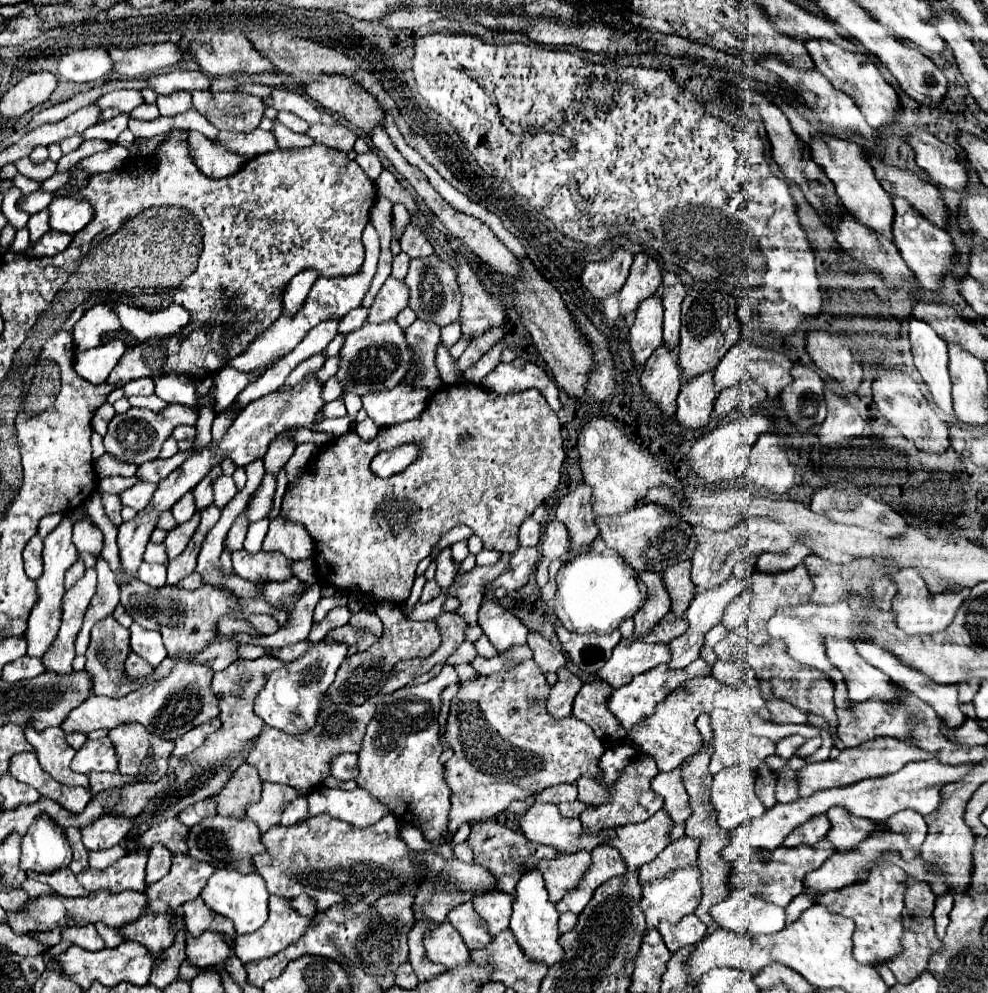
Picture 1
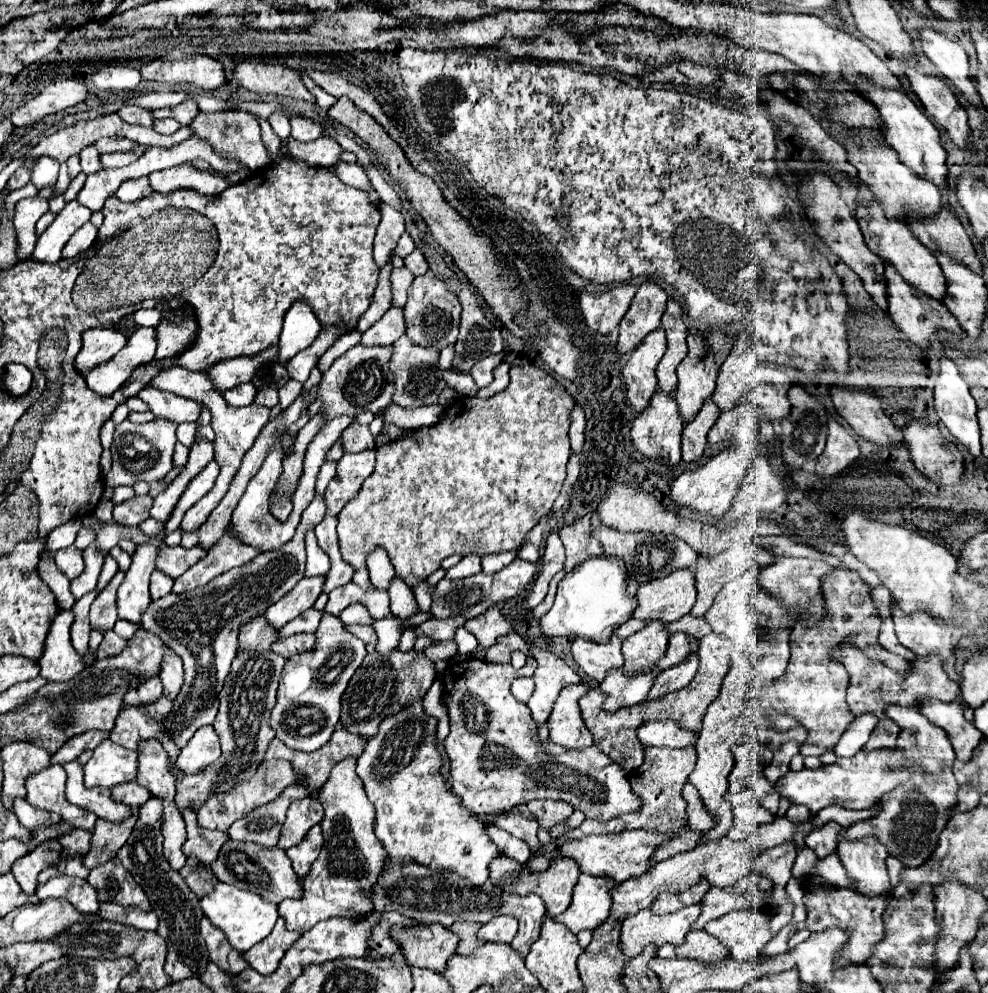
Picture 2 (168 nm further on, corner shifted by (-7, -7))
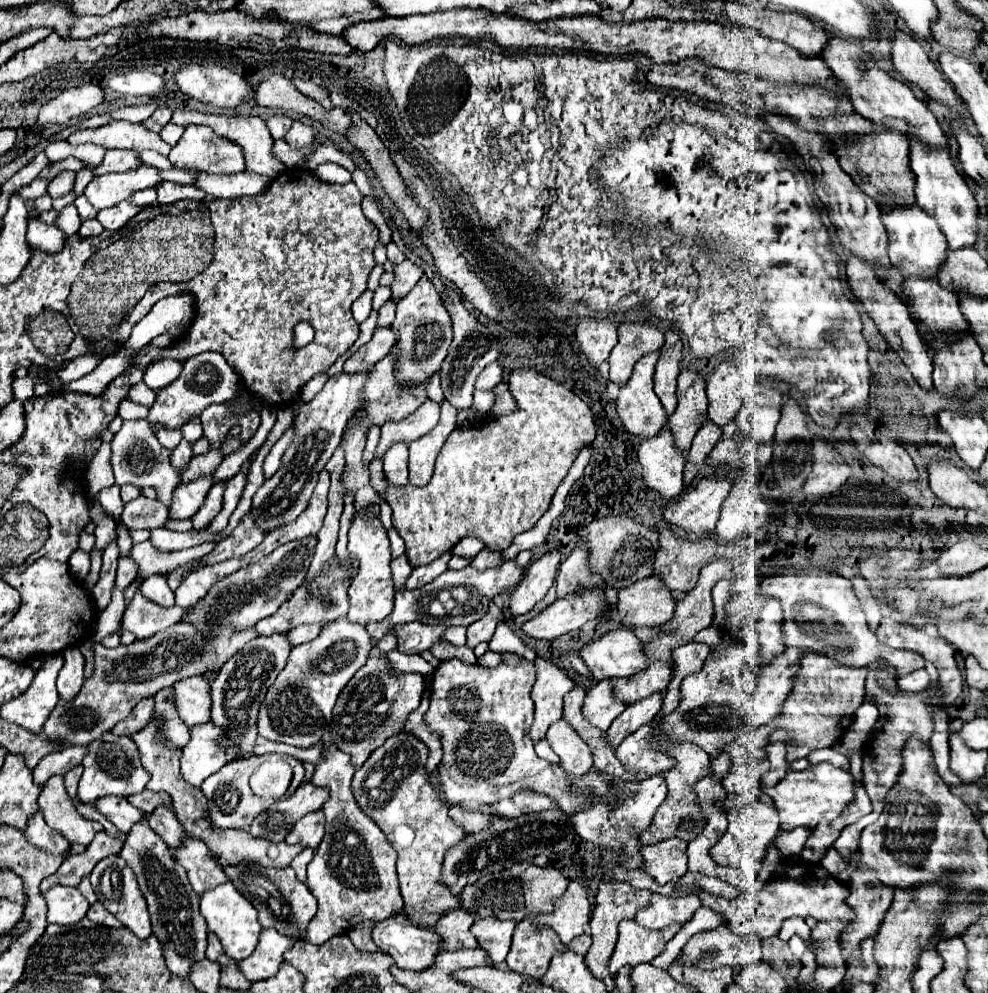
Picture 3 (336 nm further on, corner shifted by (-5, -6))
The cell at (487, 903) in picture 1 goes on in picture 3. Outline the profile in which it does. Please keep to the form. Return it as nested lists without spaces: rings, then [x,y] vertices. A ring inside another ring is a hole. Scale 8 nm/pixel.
[[[486,917],[480,919],[472,925],[472,935],[478,939],[480,947],[488,951],[490,959],[494,965],[504,963],[508,949],[510,949],[510,941],[512,941],[512,931],[516,927],[516,921],[500,921],[494,917]]]

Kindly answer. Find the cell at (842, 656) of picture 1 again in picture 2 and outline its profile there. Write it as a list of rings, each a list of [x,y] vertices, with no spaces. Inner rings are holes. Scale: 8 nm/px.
[[[892,706],[888,708],[888,716],[892,716],[902,728],[896,748],[904,752],[902,768],[912,768],[912,776],[884,794],[884,804],[878,816],[852,824],[844,836],[848,840],[862,840],[872,836],[886,846],[890,856],[896,856],[904,866],[916,868],[922,866],[936,850],[938,836],[944,830],[948,818],[951,818],[951,808],[957,803],[960,786],[953,773],[956,757],[952,752],[952,744],[948,744],[948,736],[944,736],[944,730],[936,728],[916,708]]]

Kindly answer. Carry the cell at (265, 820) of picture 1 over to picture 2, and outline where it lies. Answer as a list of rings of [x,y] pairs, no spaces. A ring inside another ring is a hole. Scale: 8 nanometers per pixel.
[[[310,796],[308,800],[296,800],[288,808],[288,818],[284,822],[278,848],[288,850],[292,846],[298,846],[306,838],[308,830],[320,824],[322,818],[324,818],[324,812],[320,808],[320,802],[314,796]]]

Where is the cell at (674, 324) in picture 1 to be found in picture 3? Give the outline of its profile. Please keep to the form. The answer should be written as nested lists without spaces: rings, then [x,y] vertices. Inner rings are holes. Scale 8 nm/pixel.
[[[668,329],[654,373],[654,391],[668,415],[672,415],[676,407],[676,377],[680,371],[680,359],[682,359],[680,335],[676,333],[676,329]]]

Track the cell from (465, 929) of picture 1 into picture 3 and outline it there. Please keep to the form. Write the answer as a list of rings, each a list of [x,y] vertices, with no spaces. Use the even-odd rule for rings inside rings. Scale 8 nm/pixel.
[[[454,909],[444,913],[440,921],[434,925],[434,931],[444,939],[442,949],[458,951],[464,947],[478,947],[478,941],[470,933],[472,923],[474,917],[464,909]]]

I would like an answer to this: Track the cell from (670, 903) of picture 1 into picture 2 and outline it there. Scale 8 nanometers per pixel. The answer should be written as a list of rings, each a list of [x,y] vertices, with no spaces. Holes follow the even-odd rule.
[[[698,904],[682,908],[682,912],[668,916],[656,916],[650,908],[640,910],[632,918],[624,920],[618,948],[626,958],[634,958],[648,944],[654,944],[656,948],[664,944],[680,944],[684,942],[684,936],[690,932],[690,926],[698,916]]]

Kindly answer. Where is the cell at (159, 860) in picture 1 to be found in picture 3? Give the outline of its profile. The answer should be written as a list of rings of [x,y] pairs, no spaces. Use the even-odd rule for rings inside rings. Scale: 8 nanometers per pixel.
[[[164,803],[158,805],[154,809],[154,813],[150,815],[150,827],[156,835],[160,835],[164,839],[164,843],[170,847],[170,849],[178,849],[180,847],[180,841],[182,841],[182,835],[184,835],[184,829],[180,825],[180,821],[176,819],[174,811],[170,811],[170,807],[166,807]]]

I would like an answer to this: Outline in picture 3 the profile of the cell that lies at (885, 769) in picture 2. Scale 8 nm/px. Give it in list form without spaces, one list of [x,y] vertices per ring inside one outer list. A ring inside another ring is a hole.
[[[828,761],[810,765],[804,771],[788,771],[788,775],[774,787],[762,785],[762,791],[772,797],[774,807],[780,813],[782,829],[796,829],[806,827],[814,829],[820,821],[830,821],[840,815],[842,809],[854,799],[854,775],[848,769],[836,767]]]

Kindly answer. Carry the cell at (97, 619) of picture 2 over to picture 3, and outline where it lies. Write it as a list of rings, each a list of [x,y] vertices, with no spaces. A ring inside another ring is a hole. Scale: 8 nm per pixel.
[[[120,557],[118,569],[116,569],[116,587],[124,591],[136,577],[138,577],[136,563],[130,557]]]

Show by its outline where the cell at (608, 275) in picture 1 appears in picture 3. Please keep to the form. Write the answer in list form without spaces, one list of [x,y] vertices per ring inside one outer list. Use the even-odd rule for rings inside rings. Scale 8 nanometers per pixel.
[[[588,317],[578,321],[576,337],[592,365],[600,365],[604,359],[608,359],[612,347],[618,343],[616,327],[618,323],[614,319]]]

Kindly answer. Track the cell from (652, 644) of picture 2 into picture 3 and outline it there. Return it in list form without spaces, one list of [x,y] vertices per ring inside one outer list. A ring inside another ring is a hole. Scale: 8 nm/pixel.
[[[648,647],[642,649],[646,655],[646,671],[638,671],[638,675],[632,677],[622,677],[622,679],[612,679],[612,687],[618,699],[624,703],[634,703],[642,697],[652,695],[654,691],[664,691],[668,681],[670,681],[670,667],[666,661],[650,659]]]

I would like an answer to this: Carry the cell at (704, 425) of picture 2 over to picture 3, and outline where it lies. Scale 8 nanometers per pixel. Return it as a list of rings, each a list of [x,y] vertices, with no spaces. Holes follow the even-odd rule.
[[[704,421],[704,425],[698,429],[698,433],[694,435],[692,447],[688,451],[686,465],[684,465],[684,483],[686,485],[690,485],[694,481],[694,477],[700,471],[702,461],[708,457],[708,453],[712,451],[712,447],[720,439],[720,435],[722,435],[722,429],[710,421]]]

